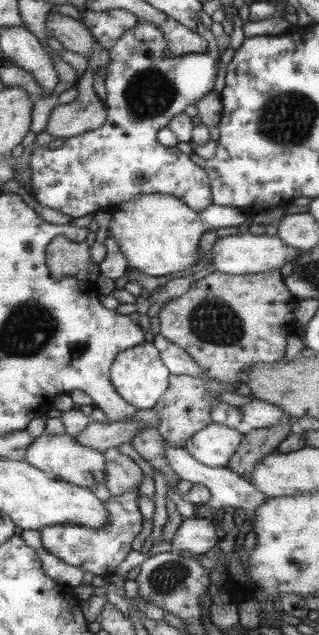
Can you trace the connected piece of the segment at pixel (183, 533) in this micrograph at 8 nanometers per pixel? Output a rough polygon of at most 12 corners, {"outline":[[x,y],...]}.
{"outline":[[184,517],[174,552],[199,556],[218,545],[209,519]]}

